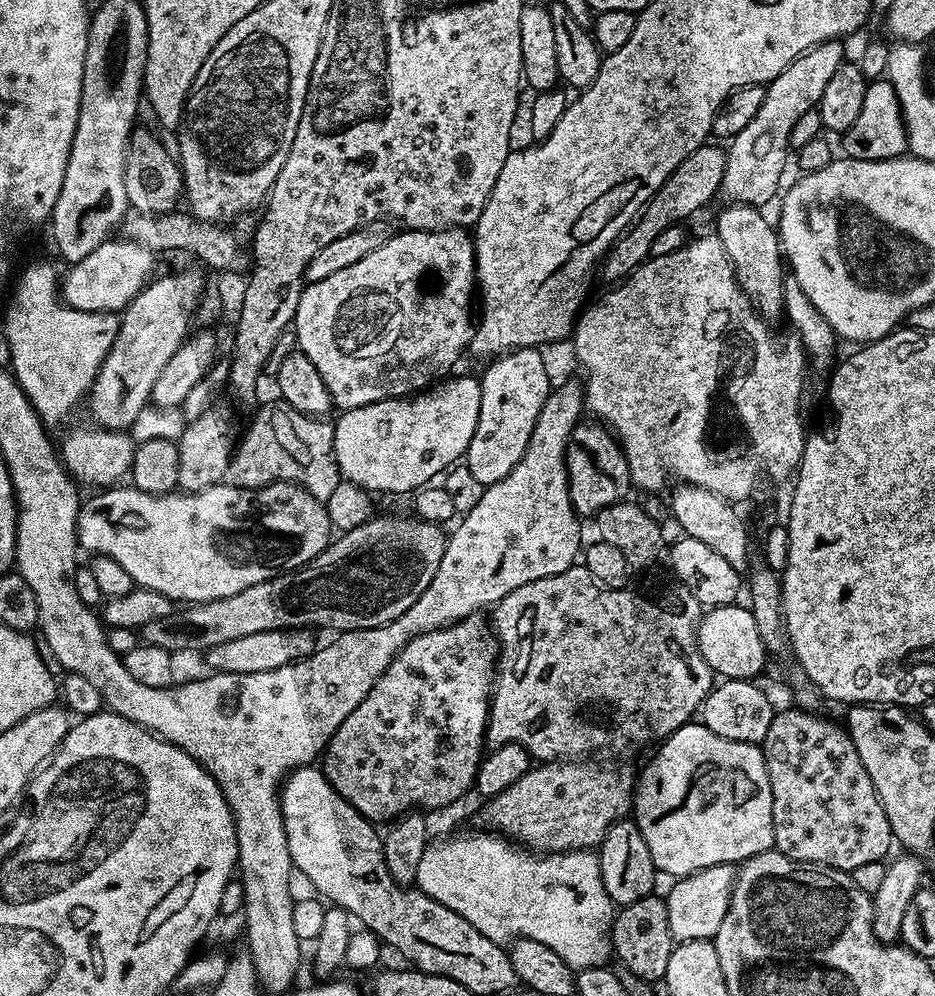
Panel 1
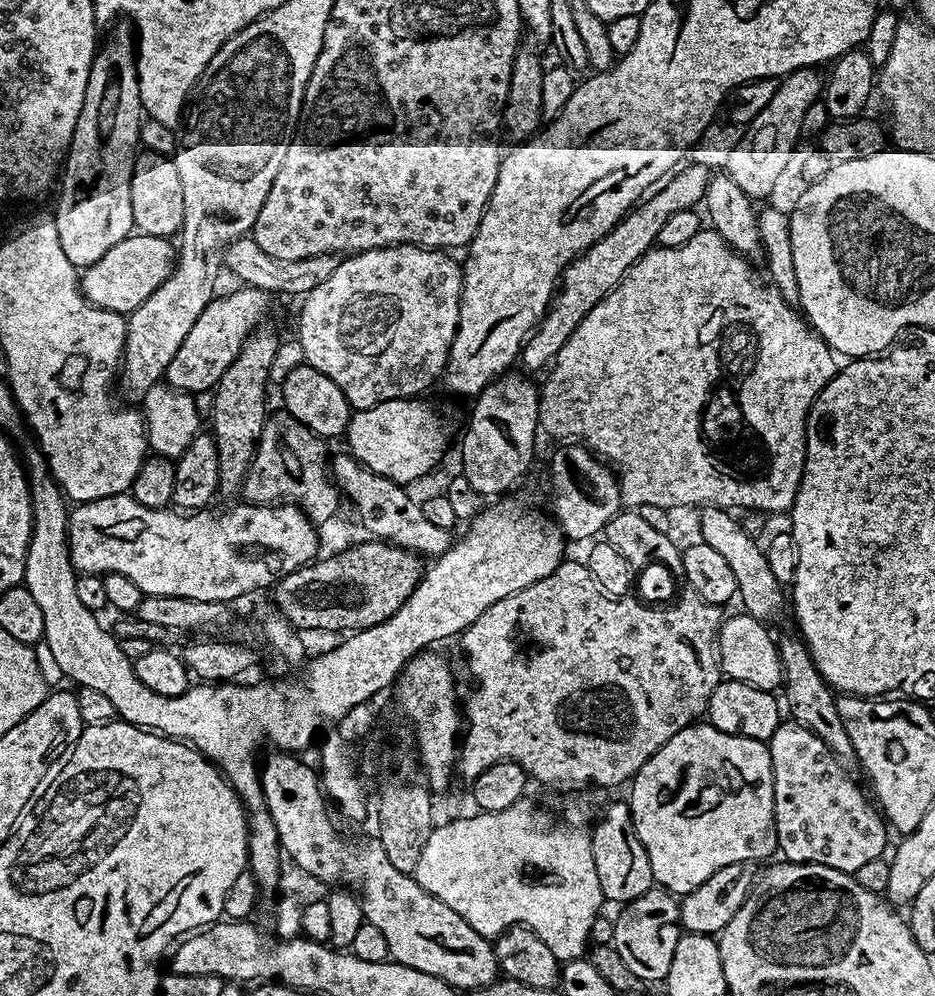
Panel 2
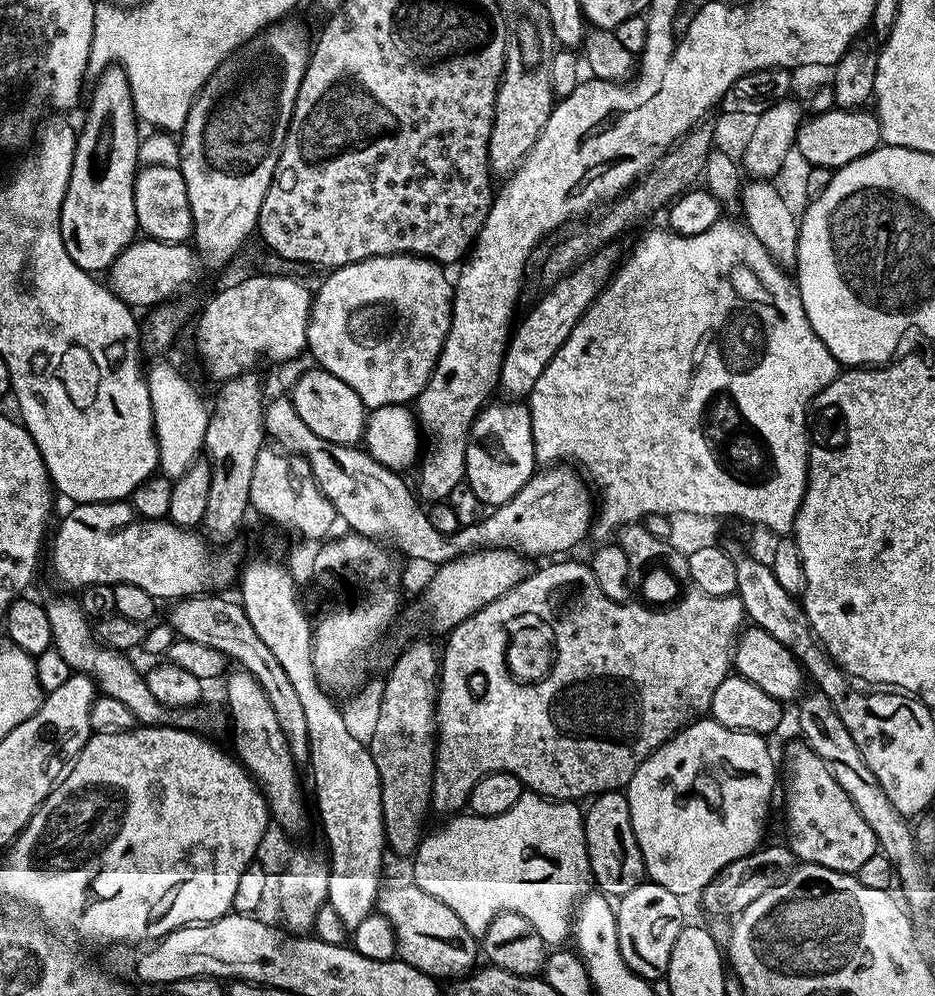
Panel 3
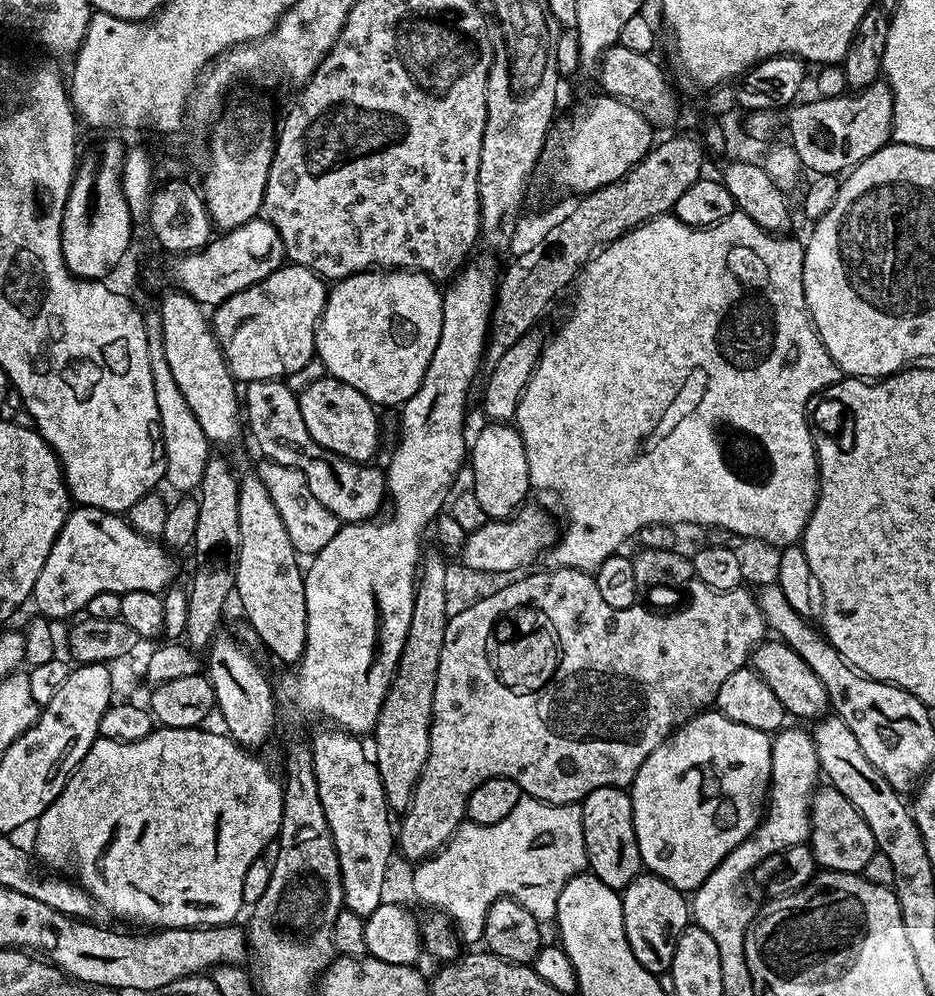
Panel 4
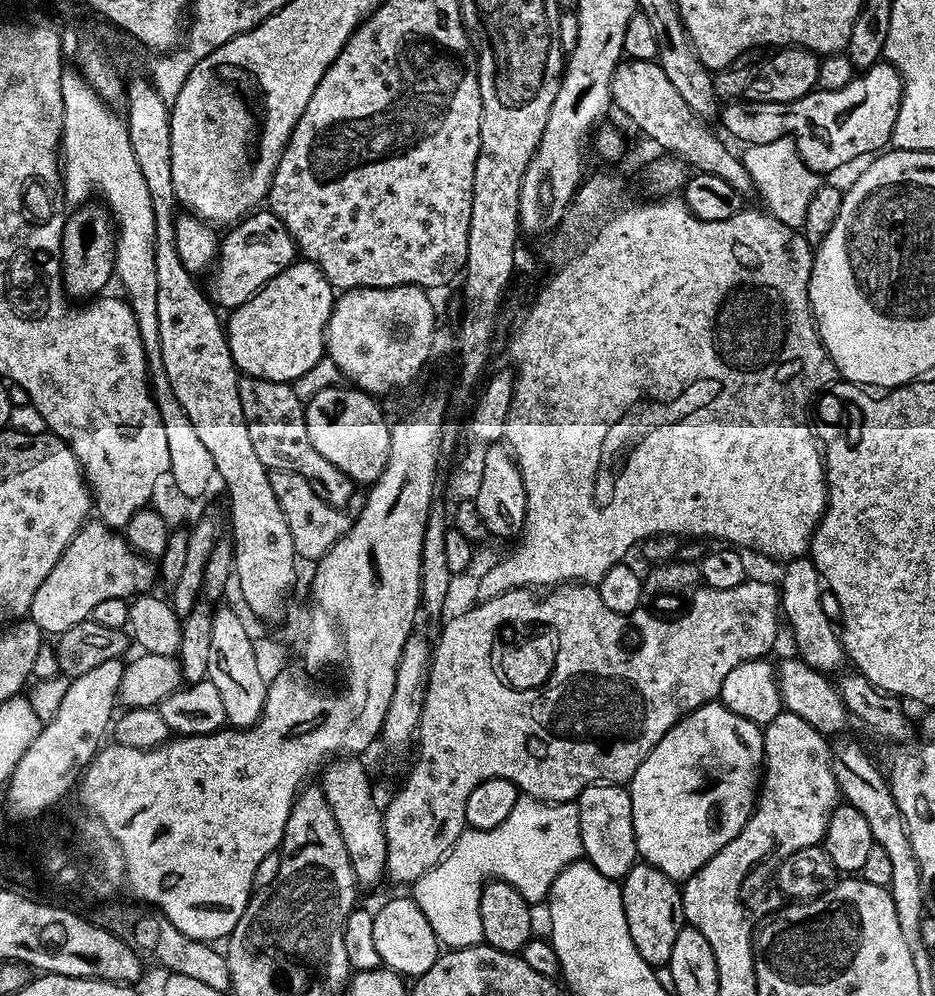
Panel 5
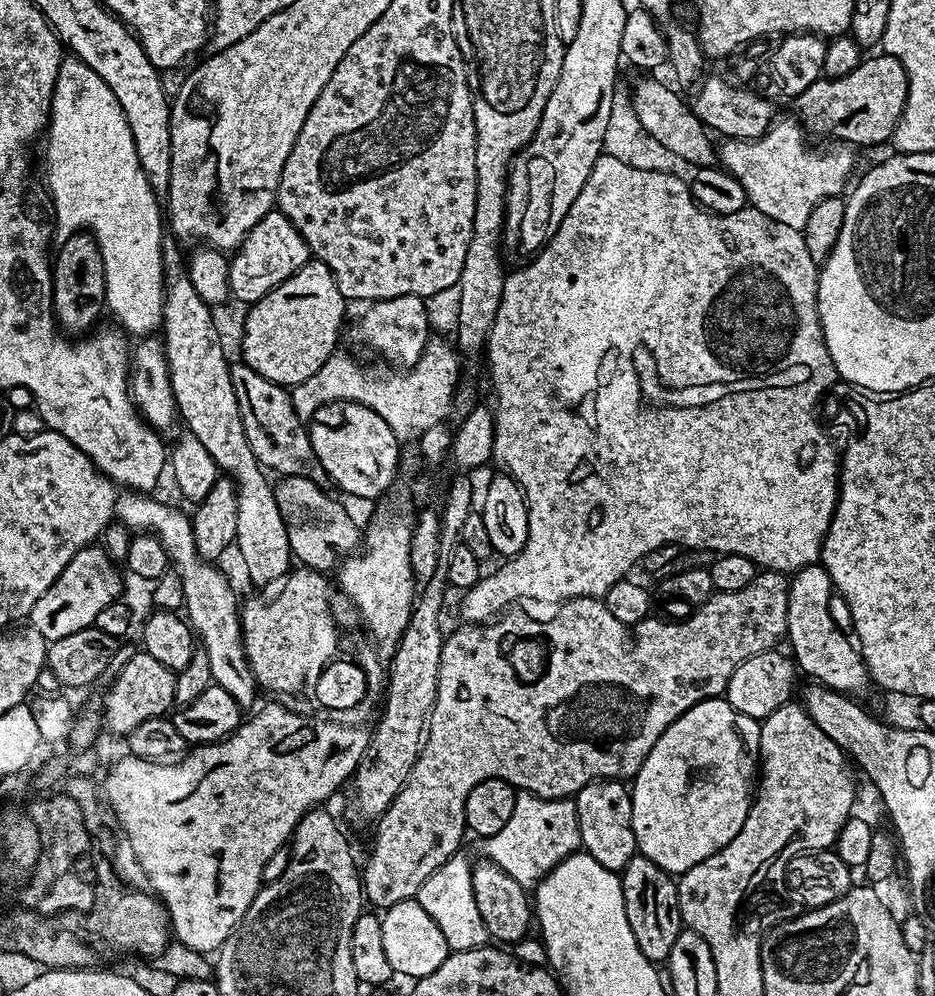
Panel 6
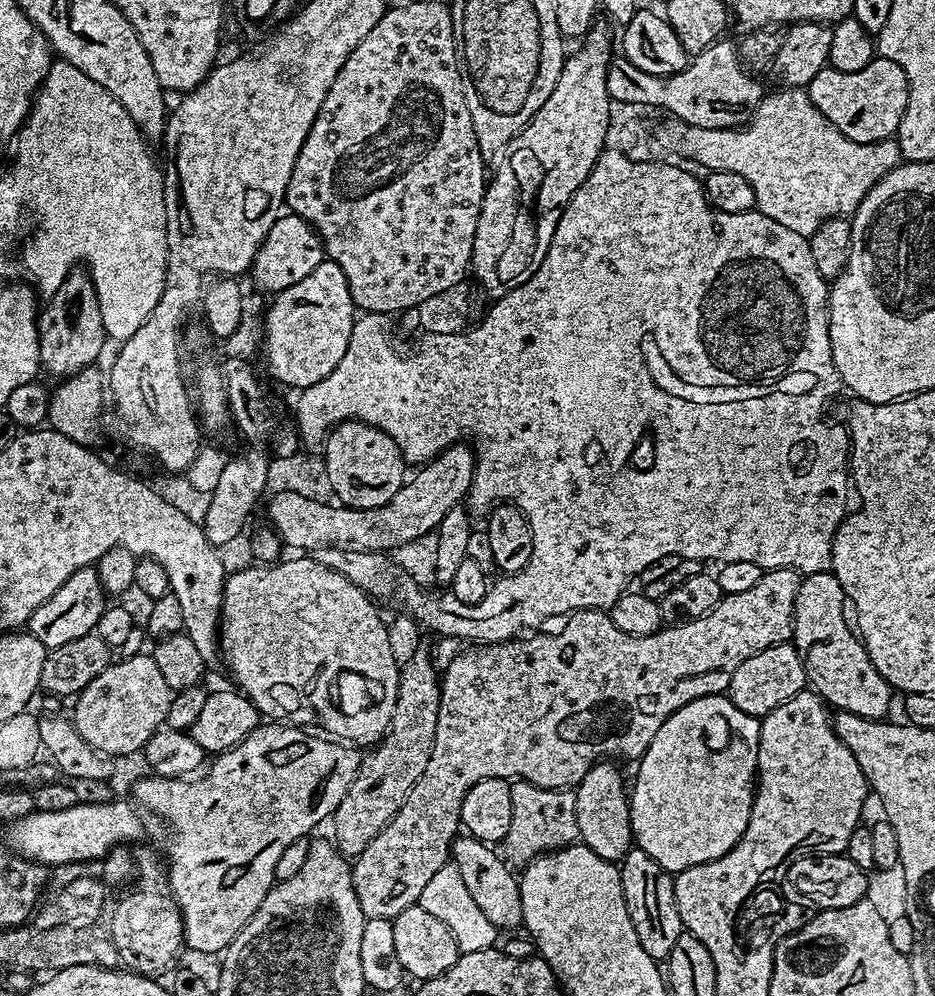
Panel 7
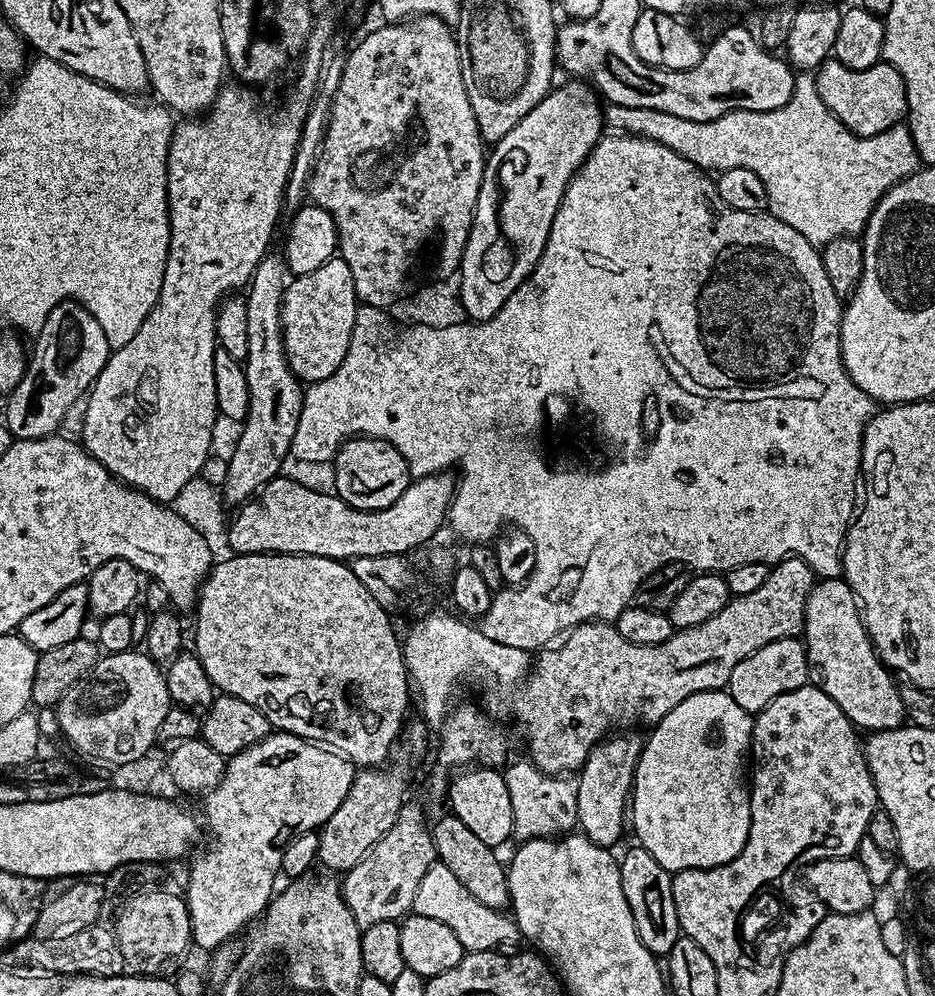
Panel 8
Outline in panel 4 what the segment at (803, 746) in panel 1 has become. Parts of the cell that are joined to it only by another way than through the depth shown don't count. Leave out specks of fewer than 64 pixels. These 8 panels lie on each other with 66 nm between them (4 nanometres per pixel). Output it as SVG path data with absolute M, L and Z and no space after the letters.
M831 786L817 787L810 809L810 847L817 865L829 872L863 873L870 854L874 854L876 844L866 820L850 804L850 799L843 797Z

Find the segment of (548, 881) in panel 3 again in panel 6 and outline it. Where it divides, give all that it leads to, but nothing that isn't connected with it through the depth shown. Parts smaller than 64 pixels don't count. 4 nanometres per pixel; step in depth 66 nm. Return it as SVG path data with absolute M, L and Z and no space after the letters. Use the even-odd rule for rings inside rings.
M517 791L510 822L506 822L498 834L487 837L483 844L483 855L487 859L502 866L502 870L510 874L514 882L526 889L535 889L540 879L554 870L554 866L561 864L567 856L581 851L575 799L547 800L529 792ZM457 854L445 862L441 868L434 870L426 882L415 894L415 900L438 922L438 930L446 934L446 942L449 949L454 952L479 948L485 943L486 933L482 914L478 914L478 906L474 902L474 890L472 889L472 864L464 857Z

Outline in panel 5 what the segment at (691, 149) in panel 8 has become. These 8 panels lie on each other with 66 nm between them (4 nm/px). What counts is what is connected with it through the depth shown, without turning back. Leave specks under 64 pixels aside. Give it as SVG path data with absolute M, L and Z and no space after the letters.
M786 135L777 141L766 145L750 145L743 149L742 159L755 191L764 195L763 207L767 209L775 220L781 220L786 226L800 230L804 227L806 208L814 194L822 185L822 180L817 173L802 162L796 149L795 142Z

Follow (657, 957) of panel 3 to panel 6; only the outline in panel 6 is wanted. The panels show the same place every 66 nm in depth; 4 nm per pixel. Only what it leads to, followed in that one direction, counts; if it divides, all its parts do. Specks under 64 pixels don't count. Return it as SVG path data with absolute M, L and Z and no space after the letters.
M637 854L623 868L620 885L626 906L626 922L630 922L630 930L634 930L634 942L638 942L638 950L642 950L642 954L646 954L650 961L667 961L674 946L674 938L678 938L682 931L677 881L673 873L662 870L650 862L650 858Z

